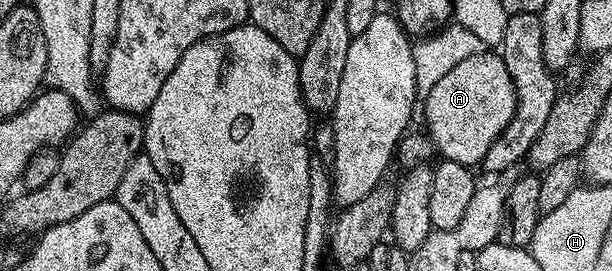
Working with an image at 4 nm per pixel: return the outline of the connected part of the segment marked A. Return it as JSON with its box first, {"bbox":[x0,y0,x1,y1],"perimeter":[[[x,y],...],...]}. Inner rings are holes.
{"bbox":[421,51,515,167],"perimeter":[[[484,51],[473,55],[470,59],[453,67],[441,80],[429,91],[426,101],[422,102],[421,113],[427,120],[425,132],[434,143],[438,156],[445,161],[461,163],[468,167],[478,166],[485,159],[489,147],[509,127],[509,119],[513,119],[515,110],[515,88],[513,79],[509,75],[509,67],[505,67],[503,54],[499,51]]]}

